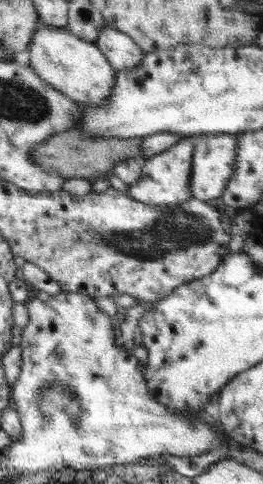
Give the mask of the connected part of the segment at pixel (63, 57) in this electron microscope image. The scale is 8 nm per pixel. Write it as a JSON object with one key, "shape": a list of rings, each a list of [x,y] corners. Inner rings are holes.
{"shape":[[[40,23],[27,50],[28,66],[65,97],[84,106],[102,106],[109,101],[116,70],[94,42],[72,35],[67,28],[56,29]]]}

